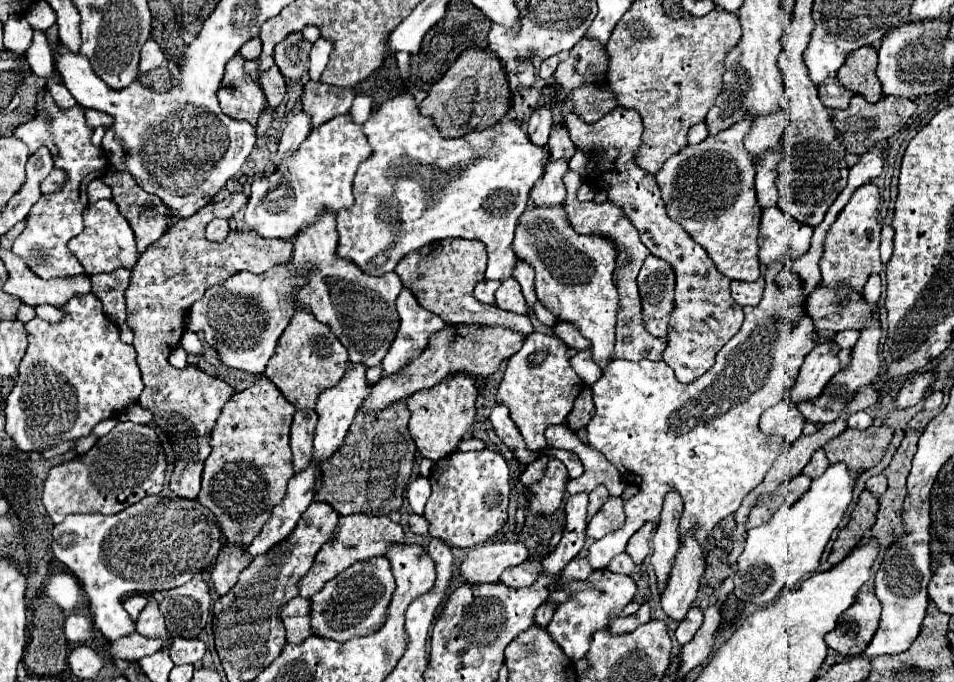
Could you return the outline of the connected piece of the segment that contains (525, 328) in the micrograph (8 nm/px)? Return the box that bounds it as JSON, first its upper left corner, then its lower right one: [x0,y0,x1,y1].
[396,239,534,337]

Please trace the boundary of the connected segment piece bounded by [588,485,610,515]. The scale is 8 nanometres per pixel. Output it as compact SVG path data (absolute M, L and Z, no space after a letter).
M598 485L592 493L590 493L590 505L588 505L588 515L594 515L598 509L600 509L600 505L608 499L608 489L604 487L604 485Z

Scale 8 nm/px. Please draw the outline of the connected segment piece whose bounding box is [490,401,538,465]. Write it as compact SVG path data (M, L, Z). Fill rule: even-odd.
M494 401L492 411L490 411L490 423L492 423L496 435L510 447L510 451L516 453L516 459L518 461L522 461L524 465L528 465L528 463L532 463L532 461L538 459L538 453L526 449L526 443L520 437L520 431L516 429L514 421L510 419L510 413L504 407L504 403Z

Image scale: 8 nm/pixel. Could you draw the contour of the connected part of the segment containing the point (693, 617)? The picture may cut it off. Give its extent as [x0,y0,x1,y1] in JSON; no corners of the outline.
[676,607,702,645]

